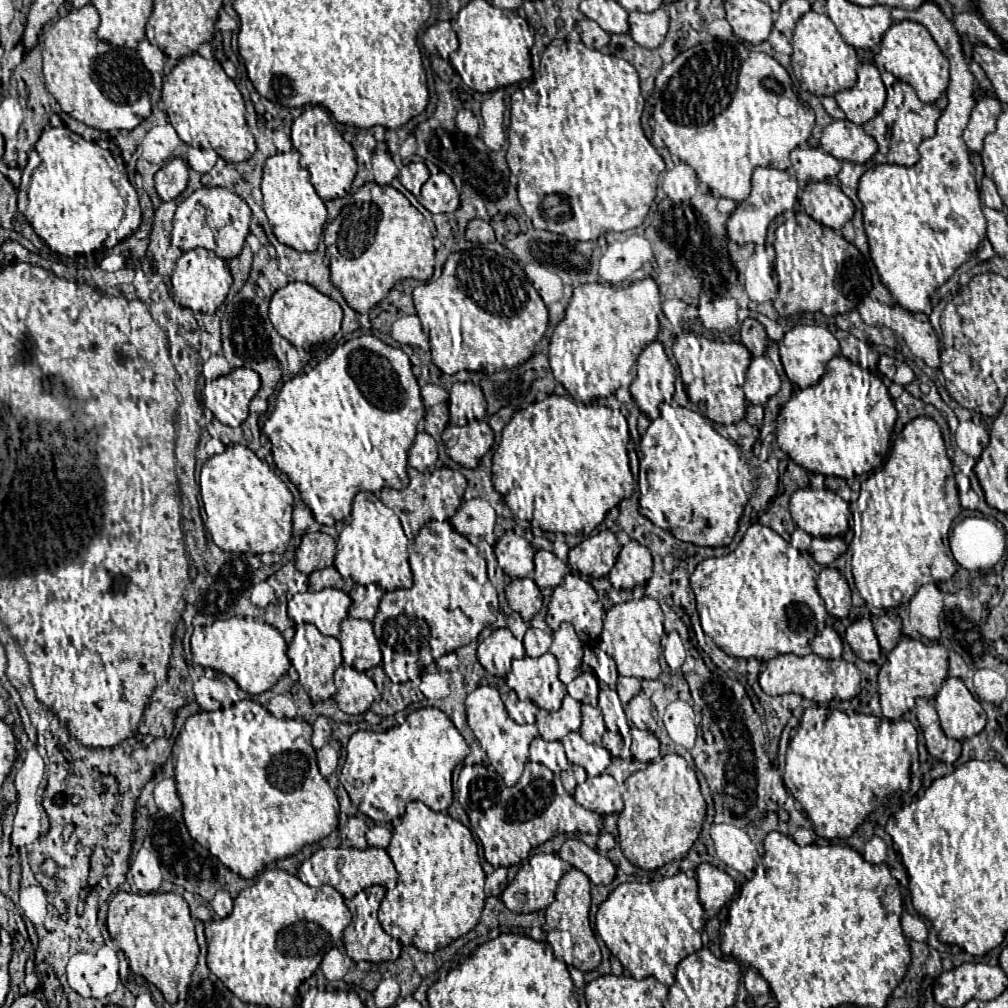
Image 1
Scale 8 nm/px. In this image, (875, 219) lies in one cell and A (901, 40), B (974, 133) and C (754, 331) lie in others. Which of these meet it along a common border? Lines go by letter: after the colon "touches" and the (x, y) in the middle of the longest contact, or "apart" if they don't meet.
A: touches (936, 45)
B: touches (966, 126)
C: apart

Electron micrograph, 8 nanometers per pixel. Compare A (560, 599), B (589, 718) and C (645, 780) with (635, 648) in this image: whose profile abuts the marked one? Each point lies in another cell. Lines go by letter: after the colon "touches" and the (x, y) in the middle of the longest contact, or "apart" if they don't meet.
A: touches (602, 628)
B: apart
C: apart

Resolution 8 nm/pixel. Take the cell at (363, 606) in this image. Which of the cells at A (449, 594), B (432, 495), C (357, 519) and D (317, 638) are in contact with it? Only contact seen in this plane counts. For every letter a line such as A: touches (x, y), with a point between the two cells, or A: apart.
A: touches (378, 607)
B: apart
C: touches (370, 583)
D: apart

